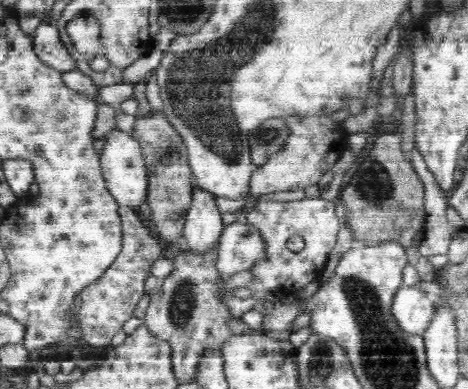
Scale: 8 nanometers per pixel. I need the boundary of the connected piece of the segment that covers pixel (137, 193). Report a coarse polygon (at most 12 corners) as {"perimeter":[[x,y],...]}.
{"perimeter":[[115,124],[99,162],[106,190],[136,209],[148,184],[140,144]]}

